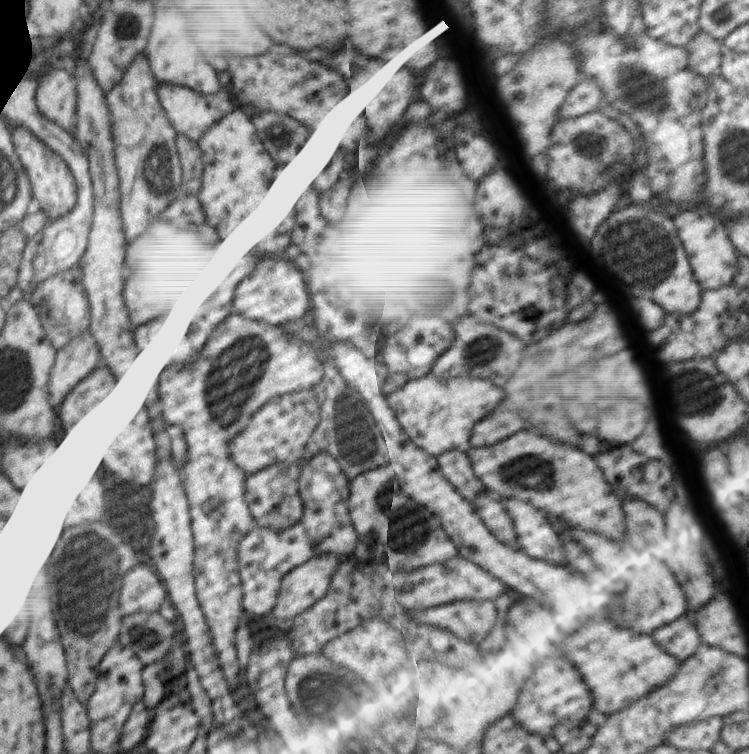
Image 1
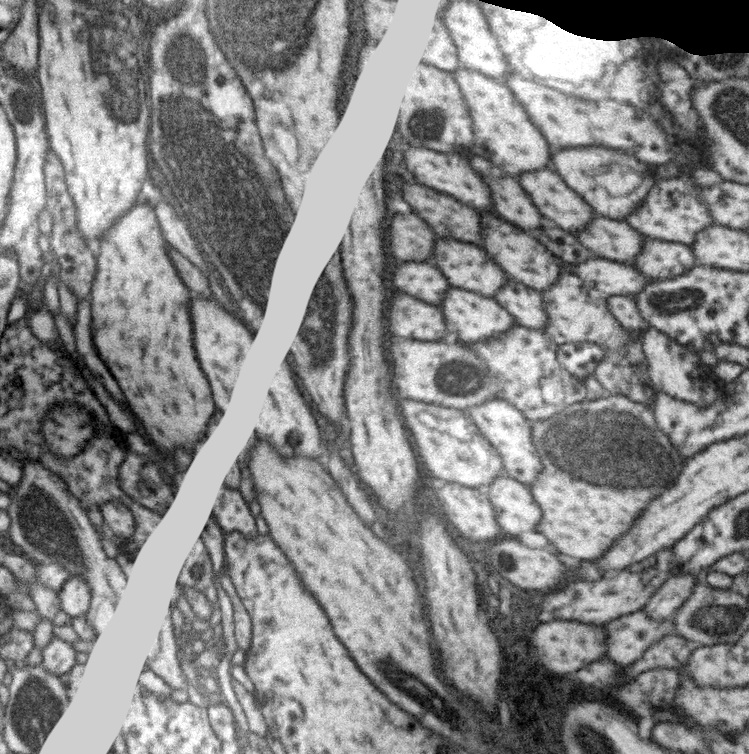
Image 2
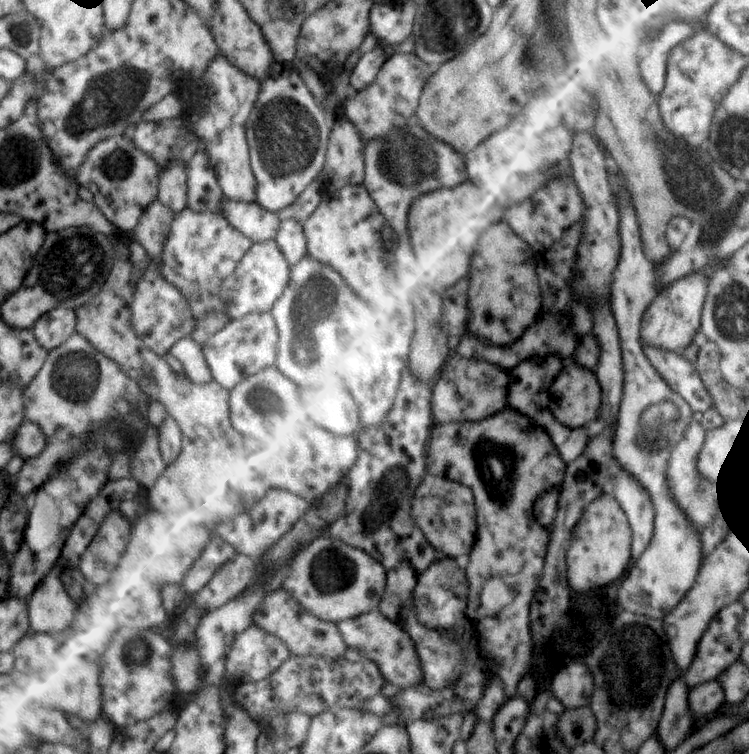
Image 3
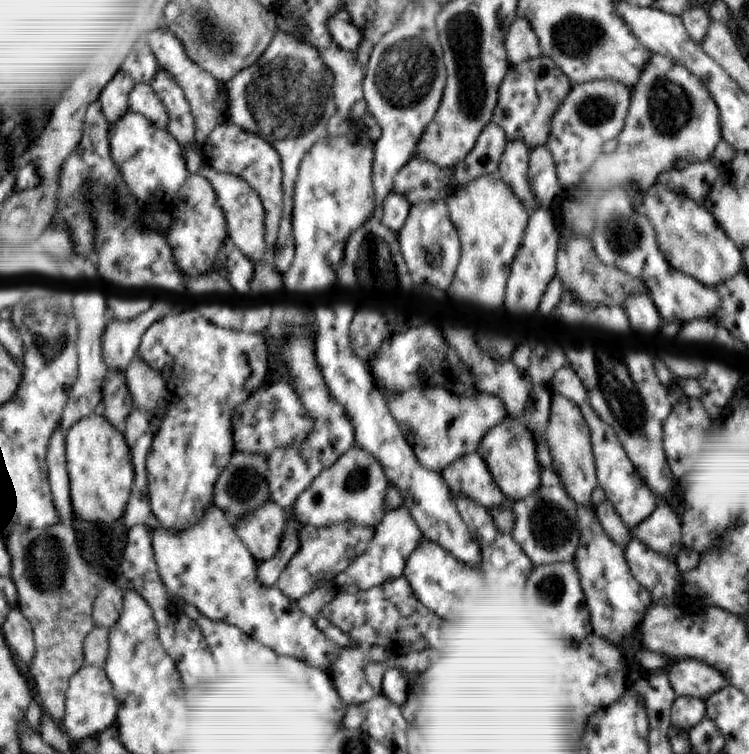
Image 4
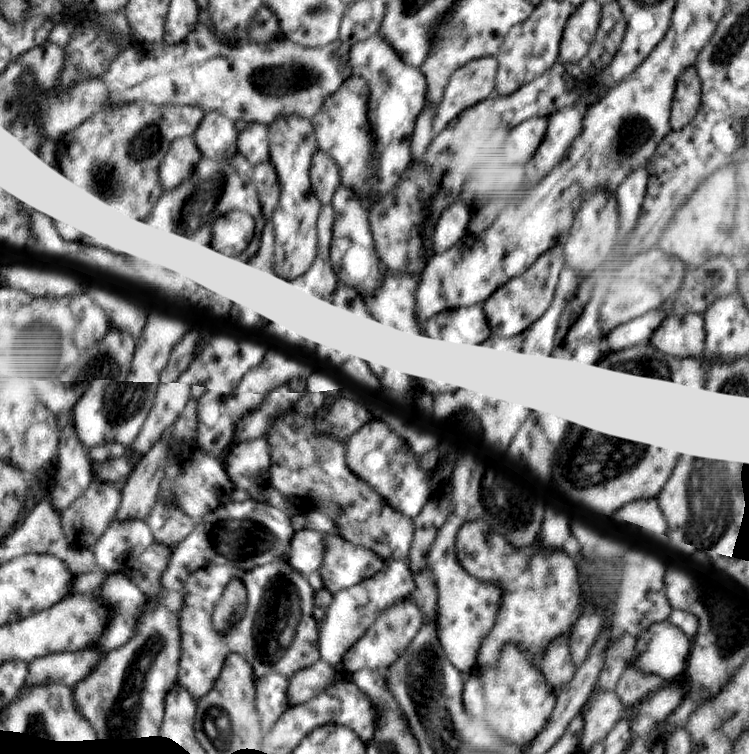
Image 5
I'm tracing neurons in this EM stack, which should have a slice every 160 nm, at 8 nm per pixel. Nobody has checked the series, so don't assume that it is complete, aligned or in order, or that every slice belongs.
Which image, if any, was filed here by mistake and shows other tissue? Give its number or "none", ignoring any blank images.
2

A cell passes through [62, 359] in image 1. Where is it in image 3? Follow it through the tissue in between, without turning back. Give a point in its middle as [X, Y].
[634, 500]

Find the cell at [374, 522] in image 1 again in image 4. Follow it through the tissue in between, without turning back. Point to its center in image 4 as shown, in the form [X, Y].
[354, 489]

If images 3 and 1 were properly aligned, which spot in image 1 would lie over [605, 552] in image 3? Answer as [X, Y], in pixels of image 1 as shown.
[114, 454]

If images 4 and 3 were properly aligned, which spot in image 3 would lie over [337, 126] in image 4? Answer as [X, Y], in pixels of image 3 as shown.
[361, 183]

